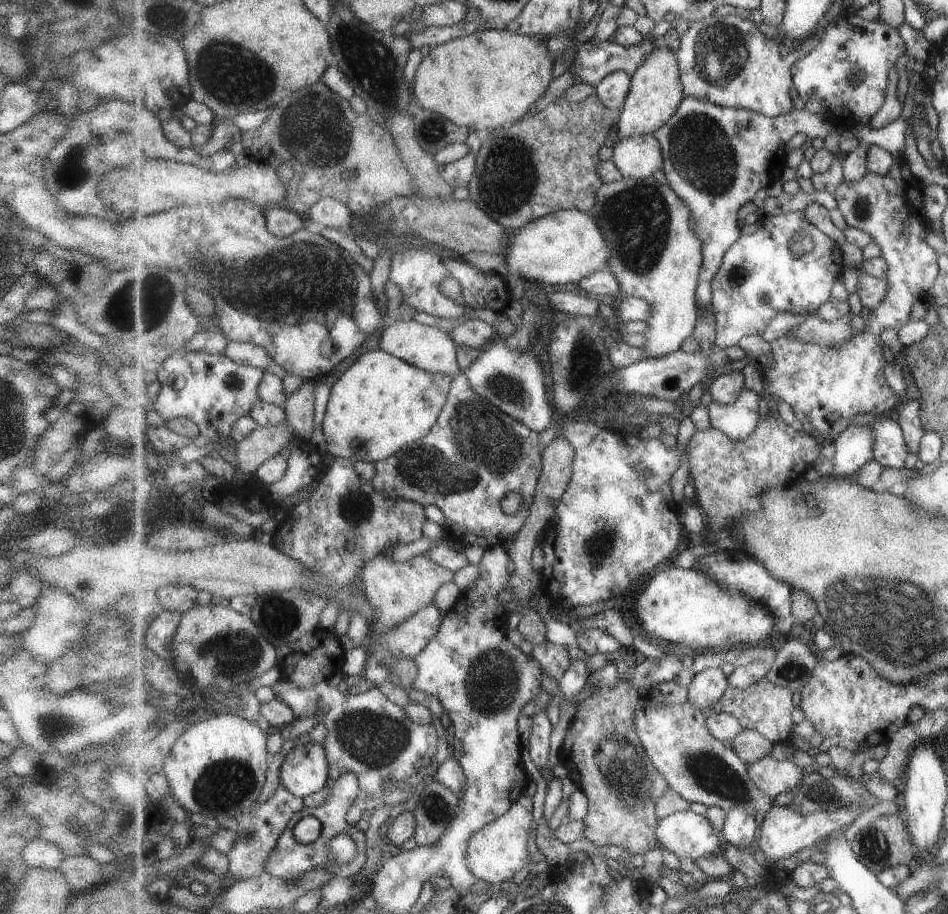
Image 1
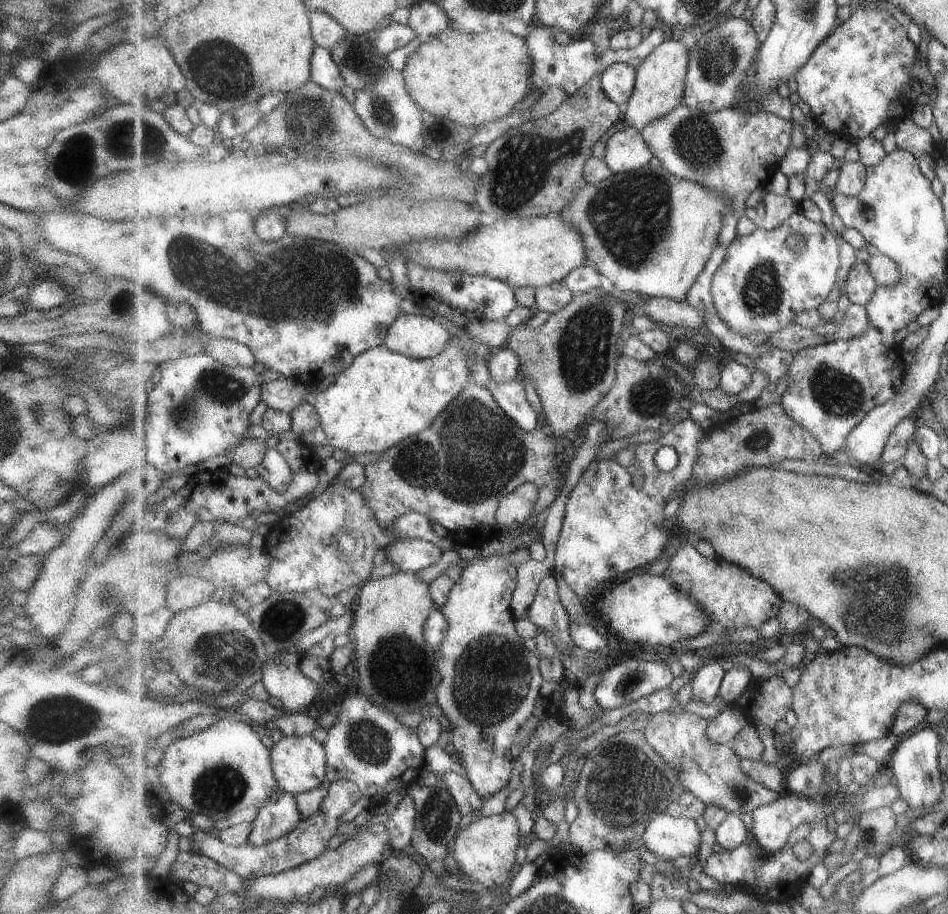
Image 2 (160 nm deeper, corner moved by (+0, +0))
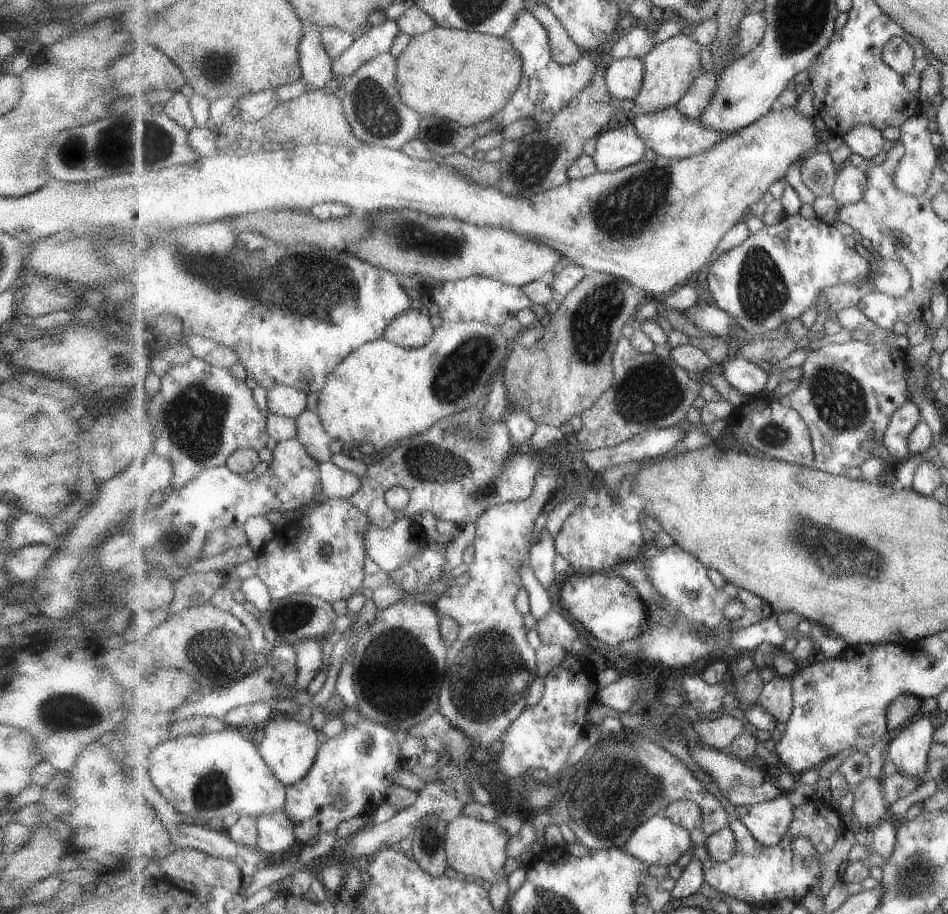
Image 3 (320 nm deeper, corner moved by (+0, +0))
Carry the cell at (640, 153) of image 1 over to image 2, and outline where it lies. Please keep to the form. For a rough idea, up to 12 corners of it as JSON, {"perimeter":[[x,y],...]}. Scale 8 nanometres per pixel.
{"perimeter":[[642,131],[610,136],[604,159],[614,173],[643,168],[653,156]]}

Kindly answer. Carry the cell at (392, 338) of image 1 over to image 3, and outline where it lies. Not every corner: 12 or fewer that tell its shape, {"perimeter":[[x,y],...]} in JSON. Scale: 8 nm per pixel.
{"perimeter":[[409,309],[391,322],[384,337],[408,349],[431,340],[430,316]]}

